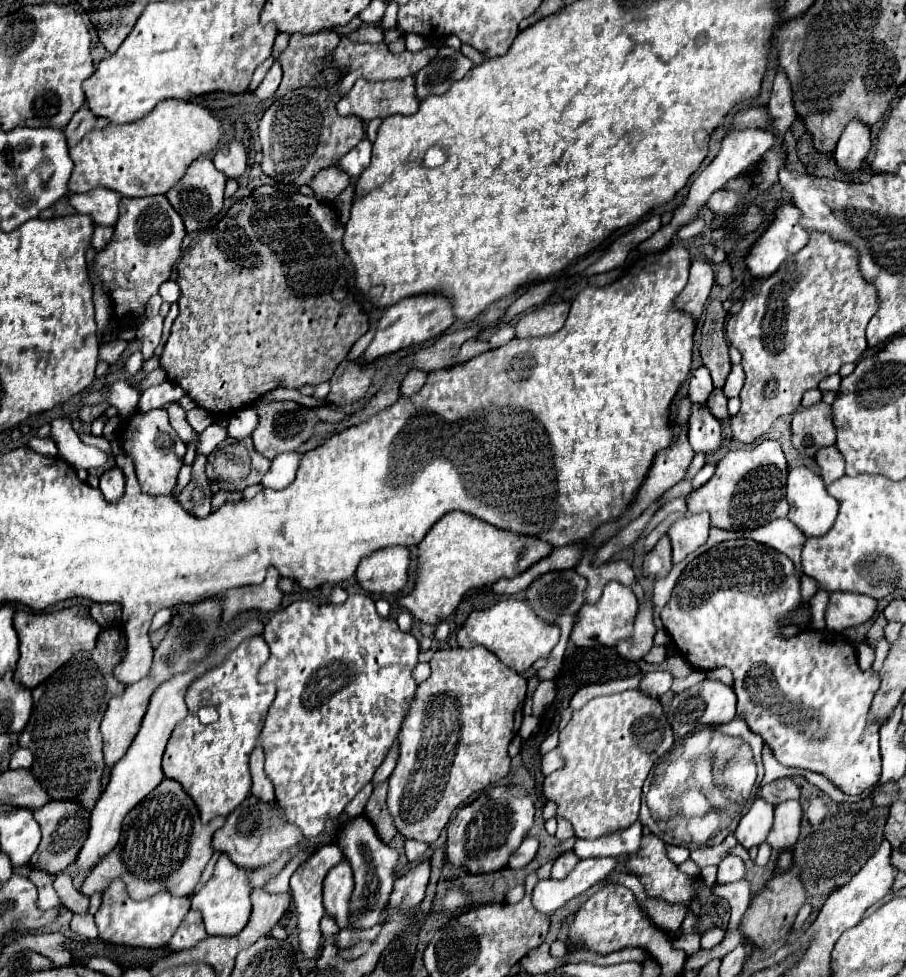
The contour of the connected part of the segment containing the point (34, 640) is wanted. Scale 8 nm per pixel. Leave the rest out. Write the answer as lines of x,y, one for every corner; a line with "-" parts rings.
73,606
59,612
23,612
15,614
15,628
19,630
21,640
21,658
17,662
13,680
25,688
35,688
43,680
47,680
53,672
57,672
73,654
81,650
93,650
97,644
97,636
101,626
91,620
89,608

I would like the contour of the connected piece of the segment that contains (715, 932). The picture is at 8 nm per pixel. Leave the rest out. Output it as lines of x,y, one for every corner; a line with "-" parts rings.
714,927
711,930
707,931
704,934
704,942
702,942
702,944
704,944
704,949
711,949
716,944
719,944
724,938
725,934
726,931
718,927

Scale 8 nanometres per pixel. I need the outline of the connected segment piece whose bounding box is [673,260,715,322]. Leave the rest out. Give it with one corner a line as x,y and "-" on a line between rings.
695,260
689,268
687,286
681,290
681,294
677,296
673,306
677,310
687,312
695,322
699,322
707,296
713,288
713,282
715,282
715,274
713,274
711,264
705,260

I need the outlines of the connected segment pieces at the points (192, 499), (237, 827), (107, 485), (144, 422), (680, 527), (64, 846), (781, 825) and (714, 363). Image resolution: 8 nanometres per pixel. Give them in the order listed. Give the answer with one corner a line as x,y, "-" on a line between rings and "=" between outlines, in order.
197,454
195,462
193,462
191,482
177,496
177,500
197,518
205,518
207,514
211,514
213,492
211,492
211,480
205,474
205,466
207,466
207,456
=
247,796
243,800
243,804
237,806
237,810
233,810
227,816
223,828
215,832
211,846
219,852
229,854
229,858
241,868
261,868
261,866
267,866
269,862
273,862
283,850
291,850
291,854
295,856
301,850
311,854
323,844
333,844
335,838
337,838
337,832
339,832
339,828
343,826
345,820
347,820
347,816
341,814
339,822
331,828
329,834
323,834
323,836
317,836
317,838
305,838
295,826
289,826
289,822
285,822
285,816
281,814
281,808
277,804
265,806
265,802
261,802
253,796
=
111,468
111,470
105,470
99,478
99,490
103,492
105,500
107,502
117,502
121,496
123,496
123,490
125,488
125,476
121,472
121,468
=
163,408
151,410
147,414
135,414
133,418
129,418
121,444
123,444
123,450
135,460
137,478
139,478
143,492
147,492
151,496
173,494
173,490
177,486
179,468
183,466
185,444
177,436
177,432
171,428
167,412
=
689,514
677,520
669,528
669,538
673,544
673,564
679,564
687,554
695,552
701,544
707,542
709,536
709,514
=
47,802
45,806
37,808
33,812
35,822
41,828
41,844
37,848
37,852
31,856
29,864
25,864
23,868
13,868
17,874
29,876
31,870
43,870
51,876
61,874
69,864
75,862
79,850
81,850
81,842
85,840
85,834
89,832
89,812
81,810
81,806
73,804
73,802
=
787,800
775,806
775,820
765,842
777,850
791,850
799,838
799,822
801,822
801,804
799,800
=
713,300
707,306
707,314
703,322
701,358
703,358
703,366
713,376
715,388
723,388
731,372
731,360
727,354
727,340
725,340
723,326
725,326
725,310
719,300

